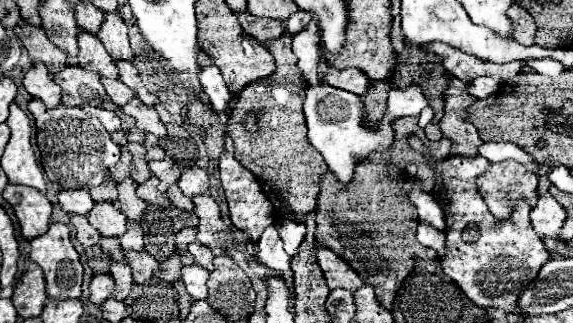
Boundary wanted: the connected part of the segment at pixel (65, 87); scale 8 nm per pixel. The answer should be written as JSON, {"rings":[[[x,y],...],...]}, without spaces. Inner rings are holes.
{"rings":[[[68,65],[54,75],[54,81],[62,87],[64,105],[102,105],[106,101],[106,91],[100,83],[100,75],[94,71],[84,71],[78,65]]]}

